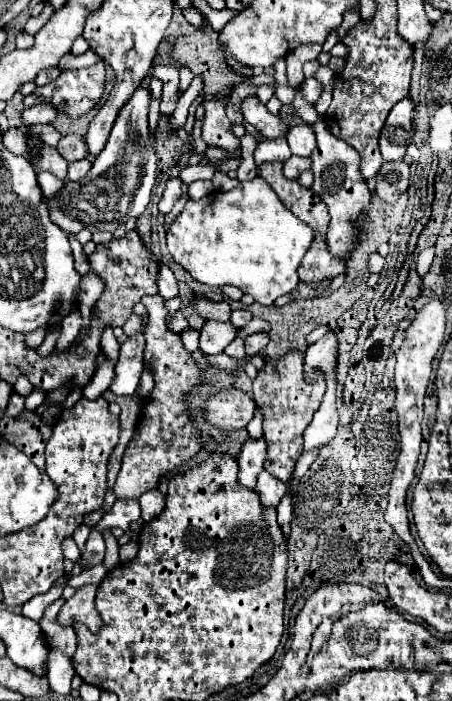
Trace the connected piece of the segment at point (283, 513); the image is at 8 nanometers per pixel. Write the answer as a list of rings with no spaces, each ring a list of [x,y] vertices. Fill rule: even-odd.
[[[289,493],[281,499],[281,503],[277,507],[277,523],[279,523],[281,531],[283,531],[283,535],[287,537],[289,525],[291,525],[291,497],[289,497]]]

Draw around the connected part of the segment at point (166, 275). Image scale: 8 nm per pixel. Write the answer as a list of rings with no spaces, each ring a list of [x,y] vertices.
[[[161,265],[161,273],[159,273],[159,281],[157,281],[157,285],[159,285],[159,295],[163,297],[163,299],[173,299],[173,297],[177,297],[177,279],[175,279],[175,275],[173,275],[173,271],[167,267],[167,265]]]

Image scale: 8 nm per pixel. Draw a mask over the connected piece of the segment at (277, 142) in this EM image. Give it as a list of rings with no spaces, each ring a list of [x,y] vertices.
[[[273,139],[273,141],[261,141],[257,143],[257,149],[253,151],[253,159],[257,165],[263,165],[267,161],[279,161],[285,163],[291,157],[291,149],[285,139]]]

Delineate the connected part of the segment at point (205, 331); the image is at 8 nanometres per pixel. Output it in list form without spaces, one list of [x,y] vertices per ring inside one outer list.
[[[207,321],[201,329],[201,351],[205,355],[219,355],[223,349],[237,337],[241,327],[235,327],[233,323],[217,323]]]

